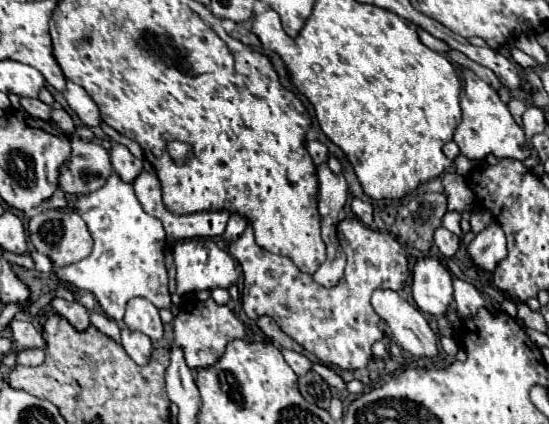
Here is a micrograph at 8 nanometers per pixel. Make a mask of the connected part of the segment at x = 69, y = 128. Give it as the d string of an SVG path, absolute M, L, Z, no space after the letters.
M53 109L53 111L51 111L51 121L53 121L61 131L65 131L65 135L71 135L71 133L75 131L73 119L71 119L71 115L69 115L65 109Z

